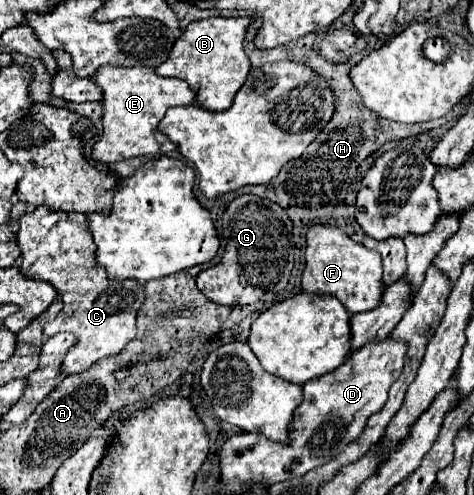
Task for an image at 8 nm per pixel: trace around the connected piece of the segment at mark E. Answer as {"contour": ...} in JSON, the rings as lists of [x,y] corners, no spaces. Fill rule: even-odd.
{"contour":[[[100,67],[92,77],[102,89],[102,137],[92,147],[92,159],[114,163],[138,155],[168,155],[176,147],[158,133],[158,121],[170,107],[192,105],[194,91],[182,79],[158,77],[152,67]]]}

